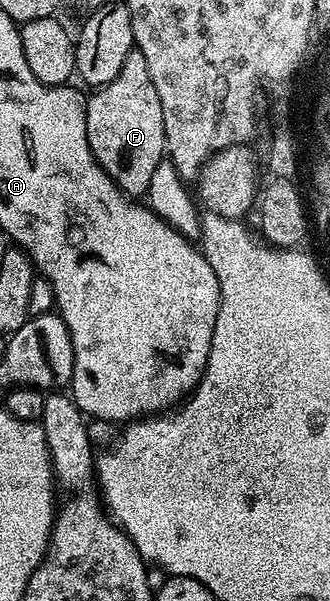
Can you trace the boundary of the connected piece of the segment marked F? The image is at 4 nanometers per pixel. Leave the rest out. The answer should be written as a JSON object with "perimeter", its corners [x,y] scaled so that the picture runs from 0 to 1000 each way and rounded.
{"perimeter":[[[415,82],[394,85],[364,121],[264,163],[261,213],[273,253],[373,324],[439,326],[448,301],[461,301],[461,286],[503,258],[503,223],[485,161],[473,156],[473,141],[461,141],[436,88]]]}

